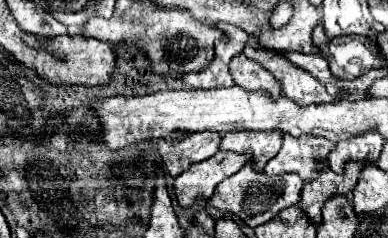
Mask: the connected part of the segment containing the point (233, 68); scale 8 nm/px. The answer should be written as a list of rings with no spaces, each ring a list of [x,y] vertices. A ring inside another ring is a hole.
[[[244,53],[232,57],[232,61],[230,61],[230,75],[232,75],[234,83],[244,87],[246,91],[264,89],[270,95],[280,95],[280,91],[282,91],[280,83],[276,81],[276,77],[270,75],[270,71],[266,71],[254,59],[248,59]]]

